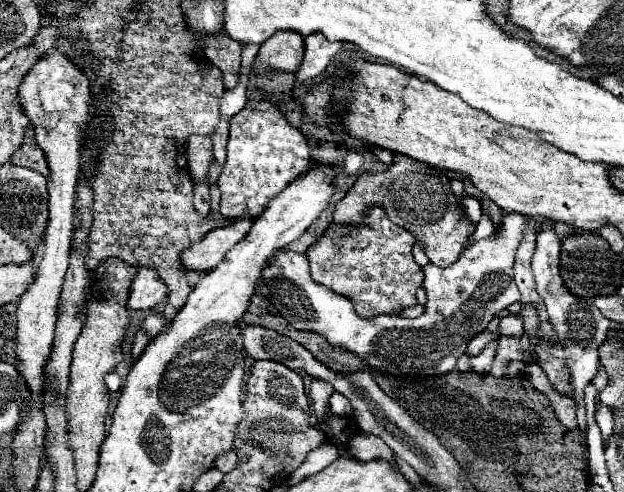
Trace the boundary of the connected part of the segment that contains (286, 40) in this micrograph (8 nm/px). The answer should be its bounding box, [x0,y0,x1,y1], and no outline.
[254,31,304,75]

